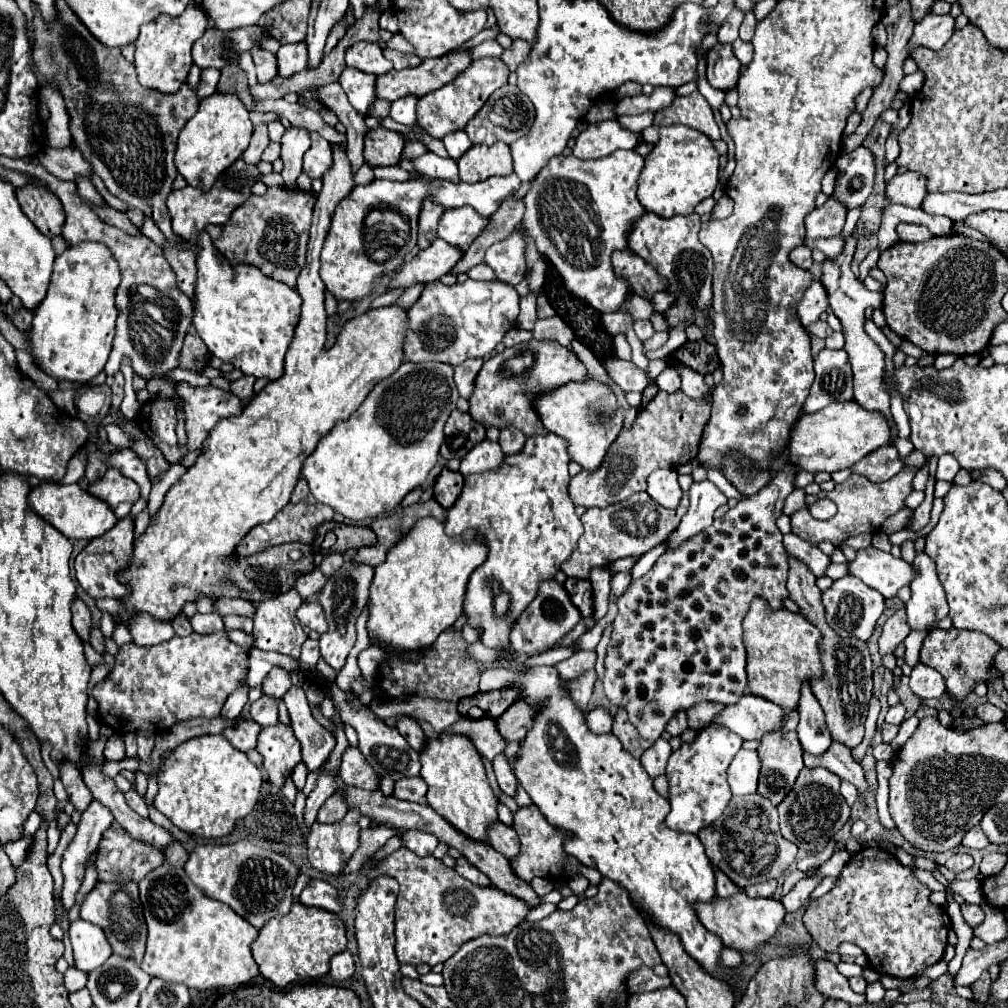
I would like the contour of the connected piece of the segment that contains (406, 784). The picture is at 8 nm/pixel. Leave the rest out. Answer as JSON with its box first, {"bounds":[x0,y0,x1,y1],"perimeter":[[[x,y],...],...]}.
{"bounds":[393,777,427,801],"perimeter":[[[405,777],[395,783],[393,795],[405,801],[425,801],[427,783],[423,783],[421,777]]]}

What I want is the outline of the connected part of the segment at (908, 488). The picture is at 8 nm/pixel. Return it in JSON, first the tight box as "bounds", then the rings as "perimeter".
{"bounds":[791,467,917,547],"perimeter":[[[905,467],[903,471],[899,471],[899,475],[895,475],[893,479],[889,479],[885,483],[871,483],[863,475],[851,475],[847,481],[835,485],[835,489],[831,493],[821,491],[819,495],[807,495],[807,505],[811,505],[811,503],[815,503],[817,499],[823,499],[823,497],[835,501],[837,515],[829,521],[817,521],[817,519],[811,517],[807,507],[799,509],[791,515],[793,533],[799,535],[801,539],[809,541],[811,545],[819,545],[823,541],[829,541],[835,547],[839,547],[839,543],[843,543],[845,537],[861,535],[861,533],[875,533],[875,531],[879,531],[879,527],[885,523],[887,517],[891,517],[899,509],[903,509],[907,495],[913,491],[915,473],[917,473],[915,467]]]}

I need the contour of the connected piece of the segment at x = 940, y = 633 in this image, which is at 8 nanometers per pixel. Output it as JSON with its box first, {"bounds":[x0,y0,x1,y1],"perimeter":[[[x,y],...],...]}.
{"bounds":[921,629,1001,699],"perimeter":[[[931,629],[931,633],[927,633],[923,647],[921,647],[921,661],[933,669],[937,669],[947,683],[947,691],[957,697],[963,699],[965,695],[969,695],[975,687],[977,681],[991,681],[991,669],[993,669],[993,655],[999,651],[1001,647],[987,635],[979,633],[979,631],[961,631],[961,629]]]}

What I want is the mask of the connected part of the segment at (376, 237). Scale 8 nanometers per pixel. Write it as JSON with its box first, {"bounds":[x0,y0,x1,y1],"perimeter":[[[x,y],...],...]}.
{"bounds":[321,175,519,301],"perimeter":[[[515,175],[491,177],[475,185],[453,183],[449,179],[415,179],[415,181],[381,181],[371,185],[357,185],[335,209],[333,223],[327,235],[327,243],[321,251],[321,279],[327,291],[337,301],[359,301],[373,291],[373,281],[383,273],[389,275],[403,267],[405,255],[417,245],[419,211],[425,199],[433,199],[435,205],[445,209],[459,209],[463,205],[473,207],[479,215],[491,217],[503,199],[513,197],[519,189]]]}

